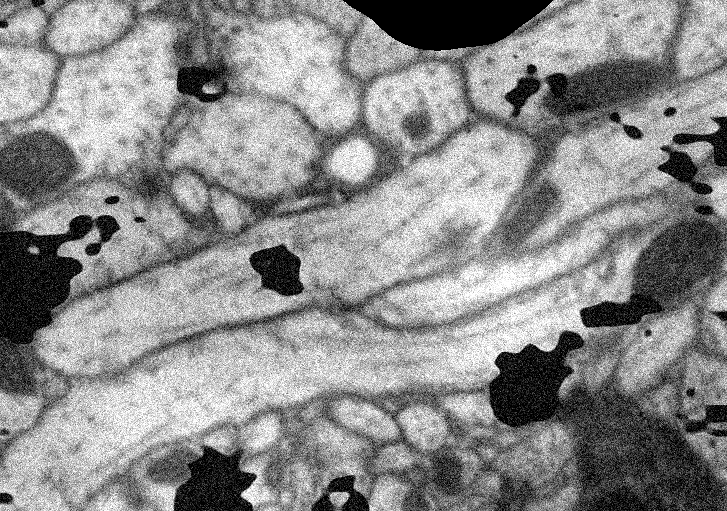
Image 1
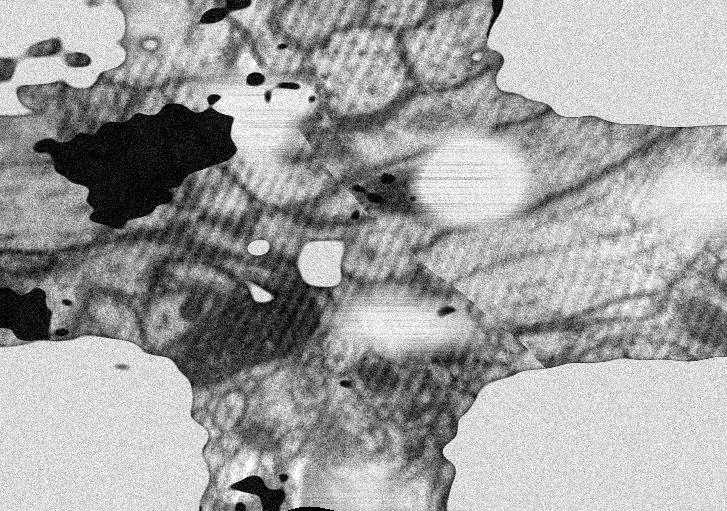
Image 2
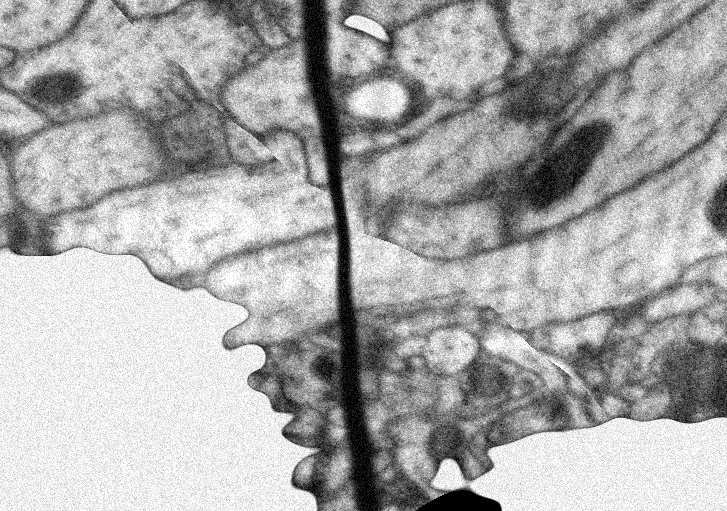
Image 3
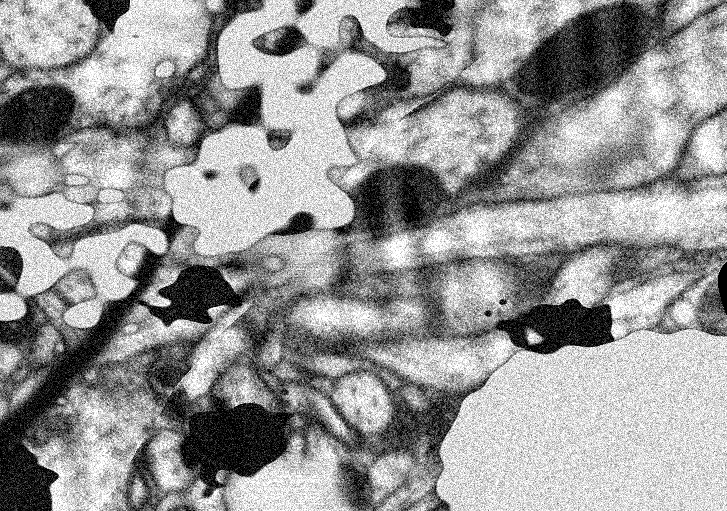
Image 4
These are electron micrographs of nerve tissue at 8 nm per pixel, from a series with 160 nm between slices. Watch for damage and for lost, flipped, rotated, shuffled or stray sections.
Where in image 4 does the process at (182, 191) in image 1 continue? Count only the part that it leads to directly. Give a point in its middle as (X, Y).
(185, 126)

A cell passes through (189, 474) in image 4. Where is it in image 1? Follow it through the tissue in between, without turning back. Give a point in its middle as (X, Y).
(262, 481)

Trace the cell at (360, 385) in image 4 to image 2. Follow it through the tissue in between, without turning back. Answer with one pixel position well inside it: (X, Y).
(340, 348)

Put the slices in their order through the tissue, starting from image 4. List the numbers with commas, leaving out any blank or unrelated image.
4, 1, 3, 2

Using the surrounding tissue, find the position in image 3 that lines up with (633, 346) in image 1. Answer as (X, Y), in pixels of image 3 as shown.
(701, 272)

